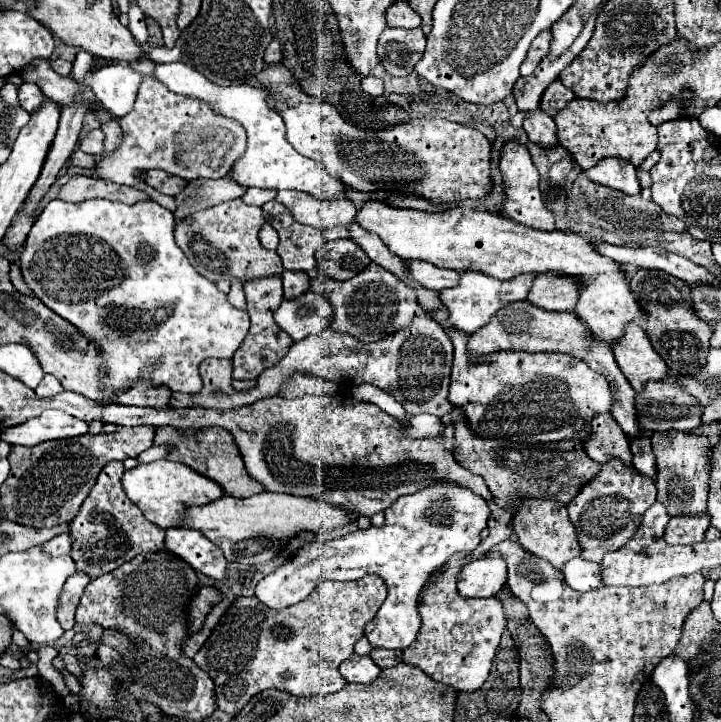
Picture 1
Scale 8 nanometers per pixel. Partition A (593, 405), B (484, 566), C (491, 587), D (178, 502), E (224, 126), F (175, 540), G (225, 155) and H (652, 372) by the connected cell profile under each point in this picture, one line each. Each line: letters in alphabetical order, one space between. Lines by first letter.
A
B C
D
E G
F
H

